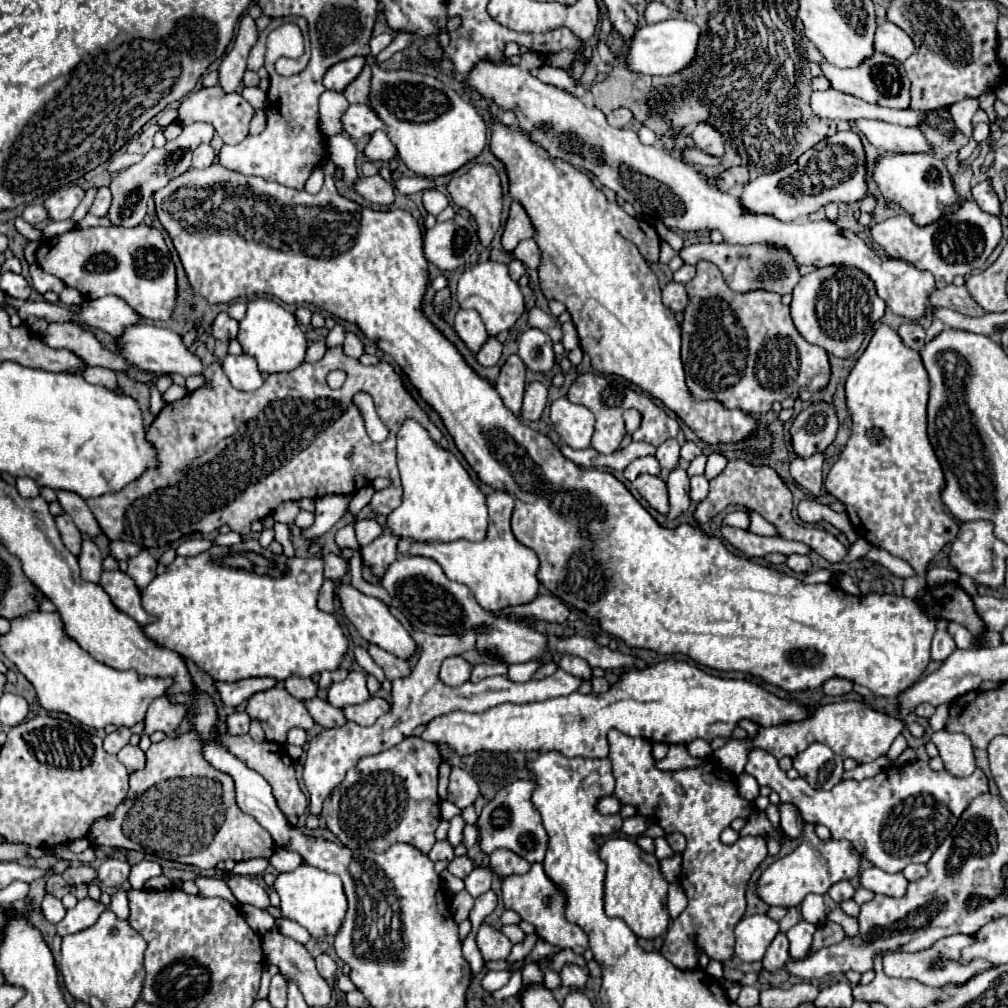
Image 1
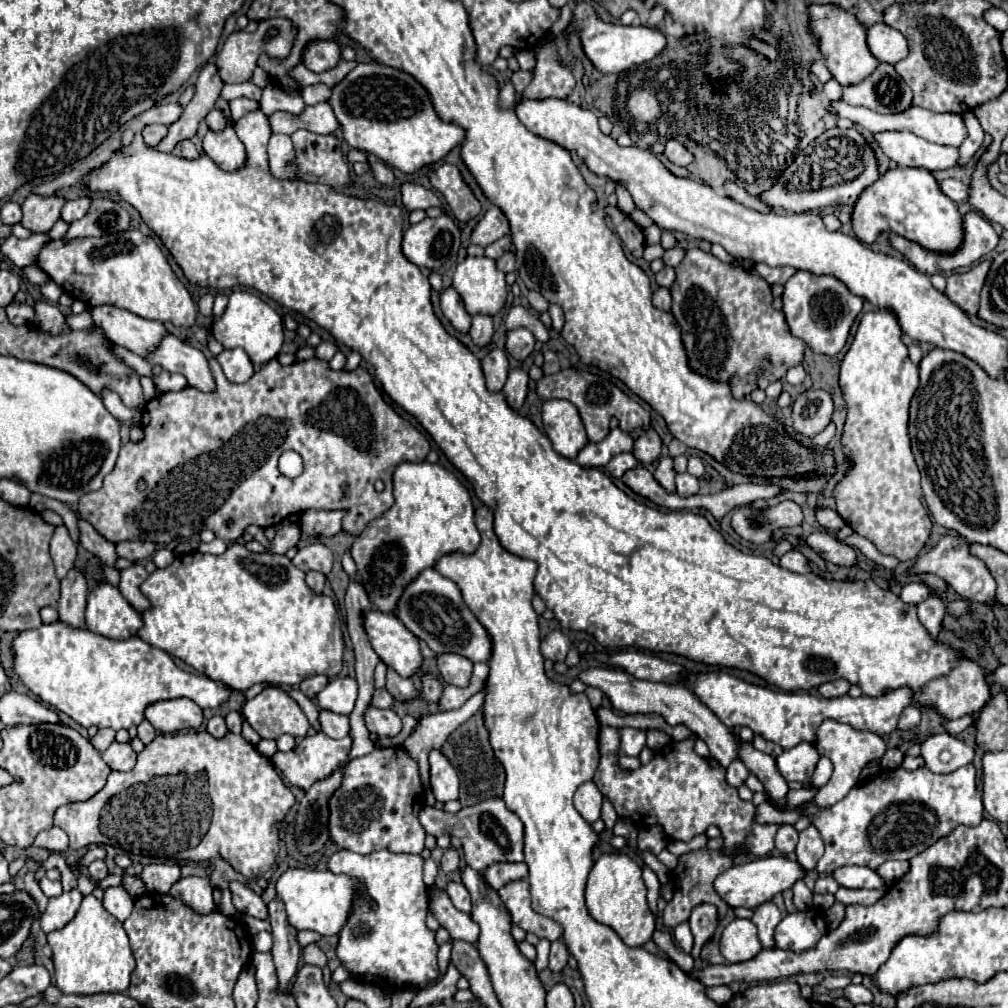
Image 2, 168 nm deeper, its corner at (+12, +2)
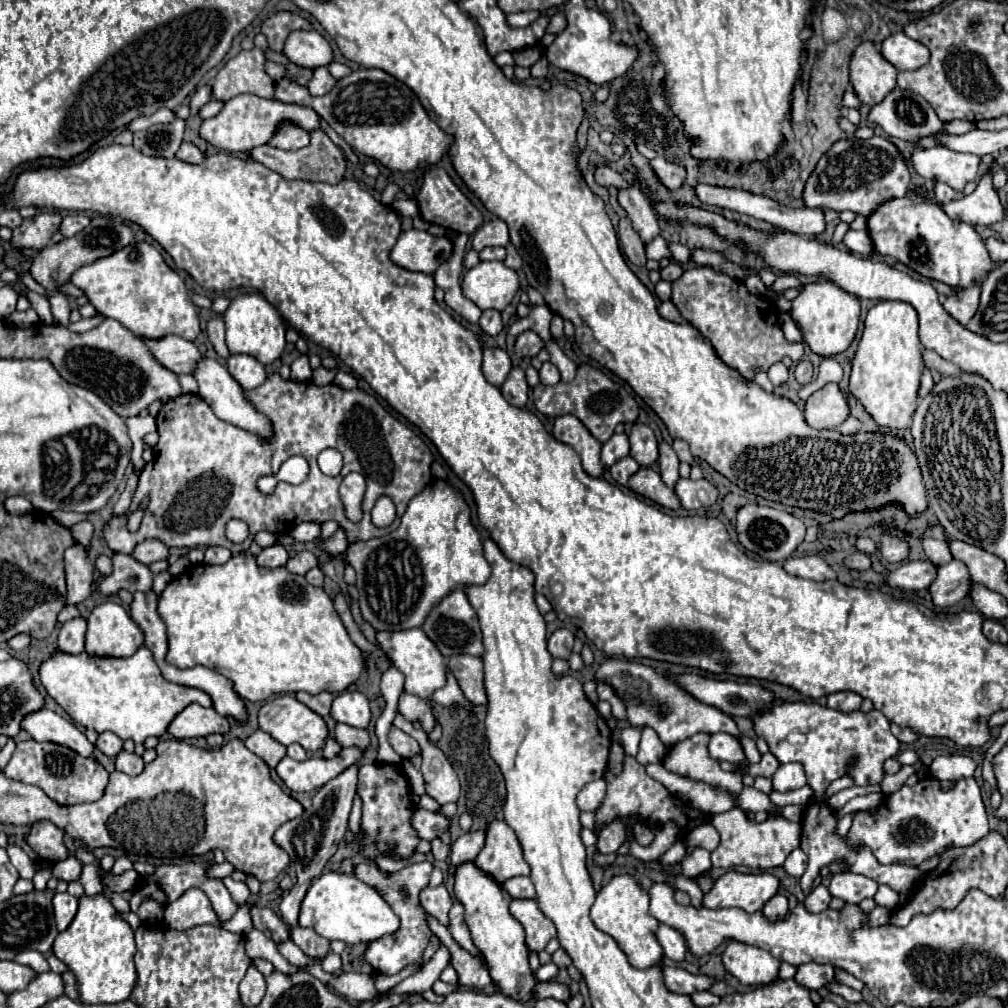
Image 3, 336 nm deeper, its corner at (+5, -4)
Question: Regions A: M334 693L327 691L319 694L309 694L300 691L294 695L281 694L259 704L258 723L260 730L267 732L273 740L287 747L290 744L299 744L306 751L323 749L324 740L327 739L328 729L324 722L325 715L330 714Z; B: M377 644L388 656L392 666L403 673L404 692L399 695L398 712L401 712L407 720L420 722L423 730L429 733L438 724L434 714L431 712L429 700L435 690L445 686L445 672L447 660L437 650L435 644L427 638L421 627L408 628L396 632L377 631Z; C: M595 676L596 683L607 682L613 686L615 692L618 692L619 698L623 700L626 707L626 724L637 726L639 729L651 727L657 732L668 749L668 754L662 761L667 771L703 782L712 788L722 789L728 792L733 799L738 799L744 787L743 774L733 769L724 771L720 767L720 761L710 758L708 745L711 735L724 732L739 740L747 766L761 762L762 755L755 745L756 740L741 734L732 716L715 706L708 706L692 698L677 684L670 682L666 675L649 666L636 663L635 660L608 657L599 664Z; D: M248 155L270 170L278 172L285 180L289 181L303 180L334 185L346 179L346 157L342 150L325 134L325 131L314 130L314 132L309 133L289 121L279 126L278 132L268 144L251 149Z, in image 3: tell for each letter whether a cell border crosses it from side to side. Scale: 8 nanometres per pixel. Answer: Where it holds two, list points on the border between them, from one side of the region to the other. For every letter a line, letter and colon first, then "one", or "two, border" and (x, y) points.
A: two, border (295, 694), (300, 701), (321, 717)
B: two, border (404, 692), (415, 693), (428, 700)
C: two, border (710, 735), (699, 731), (676, 741), (668, 749)
D: two, border (310, 133), (306, 144), (293, 150), (279, 149), (268, 143)

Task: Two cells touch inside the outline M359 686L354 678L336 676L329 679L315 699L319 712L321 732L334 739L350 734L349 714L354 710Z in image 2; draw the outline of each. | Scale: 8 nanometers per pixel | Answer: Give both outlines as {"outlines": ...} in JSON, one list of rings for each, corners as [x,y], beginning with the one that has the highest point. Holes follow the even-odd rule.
{"outlines":[[[[336,676],[329,679],[328,685],[319,692],[315,701],[321,711],[329,710],[349,716],[354,710],[358,691],[359,686],[354,678]]],[[[322,710],[319,712],[321,732],[334,739],[345,738],[350,734],[351,724],[349,716]]]]}

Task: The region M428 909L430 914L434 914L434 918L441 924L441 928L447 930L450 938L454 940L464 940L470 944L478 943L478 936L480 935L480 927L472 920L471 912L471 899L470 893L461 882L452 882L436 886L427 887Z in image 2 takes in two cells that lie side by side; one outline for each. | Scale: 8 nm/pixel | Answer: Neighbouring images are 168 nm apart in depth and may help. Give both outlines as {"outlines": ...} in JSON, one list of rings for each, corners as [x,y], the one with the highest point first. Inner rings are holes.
{"outlines":[[[[450,881],[444,884],[444,889],[446,889],[446,893],[448,893],[453,906],[460,910],[460,912],[471,912],[470,893],[468,893],[468,890],[461,882]]],[[[444,886],[427,887],[428,909],[430,914],[441,924],[441,928],[447,930],[450,938],[464,940],[470,944],[478,943],[480,927],[472,920],[469,913],[460,912],[453,906]]]]}

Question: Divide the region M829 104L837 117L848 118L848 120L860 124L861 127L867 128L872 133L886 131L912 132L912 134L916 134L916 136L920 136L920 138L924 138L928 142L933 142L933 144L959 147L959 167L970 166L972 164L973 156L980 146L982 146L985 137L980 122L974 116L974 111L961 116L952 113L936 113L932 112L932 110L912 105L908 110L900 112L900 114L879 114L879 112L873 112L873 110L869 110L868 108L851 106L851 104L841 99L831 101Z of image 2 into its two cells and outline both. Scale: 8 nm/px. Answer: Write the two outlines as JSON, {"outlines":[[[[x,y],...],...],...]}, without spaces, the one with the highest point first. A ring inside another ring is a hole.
{"outlines":[[[[841,99],[831,101],[829,104],[837,117],[848,118],[848,120],[860,124],[861,127],[867,128],[872,133],[886,131],[912,132],[912,134],[916,134],[916,136],[920,136],[928,142],[933,142],[933,144],[952,147],[960,147],[965,138],[968,137],[968,129],[964,125],[963,117],[958,114],[936,113],[914,105],[905,112],[900,112],[900,114],[879,114],[879,112],[873,112],[868,108],[851,106],[851,104]]],[[[974,111],[965,113],[962,117],[964,125],[966,125],[966,129],[968,129],[968,137],[965,138],[959,147],[959,167],[970,166],[970,164],[972,164],[973,156],[980,146],[982,146],[985,137],[980,122],[978,122],[976,116],[974,116]]]]}

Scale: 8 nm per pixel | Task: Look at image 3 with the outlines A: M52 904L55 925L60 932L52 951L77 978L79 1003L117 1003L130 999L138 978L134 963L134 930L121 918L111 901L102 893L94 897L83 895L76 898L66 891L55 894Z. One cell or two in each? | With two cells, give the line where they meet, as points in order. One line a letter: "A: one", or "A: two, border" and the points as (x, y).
A: two, border (80, 898), (76, 913), (70, 924), (60, 933)

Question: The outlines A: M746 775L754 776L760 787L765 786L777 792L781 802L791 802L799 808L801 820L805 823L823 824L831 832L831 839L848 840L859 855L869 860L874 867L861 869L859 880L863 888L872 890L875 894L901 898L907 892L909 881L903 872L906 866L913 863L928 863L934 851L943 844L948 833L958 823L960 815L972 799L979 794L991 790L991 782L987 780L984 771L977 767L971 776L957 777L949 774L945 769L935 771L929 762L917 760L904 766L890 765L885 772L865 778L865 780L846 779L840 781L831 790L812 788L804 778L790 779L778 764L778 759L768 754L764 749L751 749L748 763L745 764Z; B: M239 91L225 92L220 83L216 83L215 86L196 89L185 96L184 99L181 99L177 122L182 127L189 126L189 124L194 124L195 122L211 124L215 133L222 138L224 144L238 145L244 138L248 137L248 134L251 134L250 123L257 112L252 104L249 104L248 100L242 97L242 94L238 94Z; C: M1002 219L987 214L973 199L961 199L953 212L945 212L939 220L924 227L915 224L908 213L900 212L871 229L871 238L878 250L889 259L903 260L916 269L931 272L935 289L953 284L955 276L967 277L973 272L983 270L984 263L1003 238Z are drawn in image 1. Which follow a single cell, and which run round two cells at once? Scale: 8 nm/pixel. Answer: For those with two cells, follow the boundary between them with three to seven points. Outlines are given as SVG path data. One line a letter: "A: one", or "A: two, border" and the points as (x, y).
A: two, border (874, 867), (887, 871), (900, 873)
B: one
C: one

